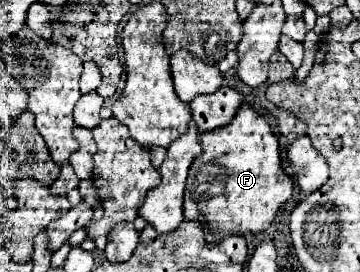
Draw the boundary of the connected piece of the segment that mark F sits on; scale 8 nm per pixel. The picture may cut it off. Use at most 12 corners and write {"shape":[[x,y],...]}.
{"shape":[[243,104],[201,134],[185,220],[261,234],[289,200],[279,142]]}

